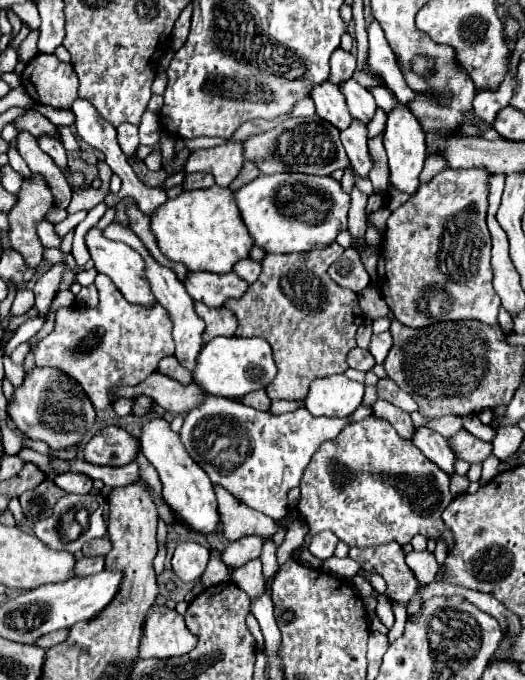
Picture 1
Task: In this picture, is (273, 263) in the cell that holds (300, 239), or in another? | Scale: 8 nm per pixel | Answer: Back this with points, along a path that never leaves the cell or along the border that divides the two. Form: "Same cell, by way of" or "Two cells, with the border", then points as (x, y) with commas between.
Two cells, with the border (267, 253), (283, 255), (308, 253), (310, 250), (326, 248), (326, 246), (335, 242)

